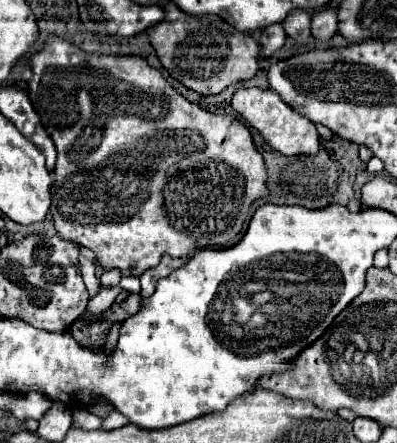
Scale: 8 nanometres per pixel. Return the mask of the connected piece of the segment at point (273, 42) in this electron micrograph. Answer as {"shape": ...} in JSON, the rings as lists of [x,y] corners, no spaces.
{"shape":[[[272,25],[272,27],[266,27],[262,31],[262,37],[260,37],[260,47],[262,47],[262,57],[270,57],[276,49],[280,49],[286,41],[286,33],[280,25]]]}

